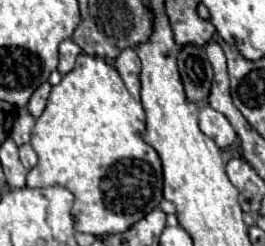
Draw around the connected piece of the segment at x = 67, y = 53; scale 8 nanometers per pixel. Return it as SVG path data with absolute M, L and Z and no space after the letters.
M63 40L63 42L59 44L59 68L57 68L57 70L59 70L61 74L71 72L73 66L75 66L75 58L77 58L79 54L85 54L79 44L75 44L73 40Z

